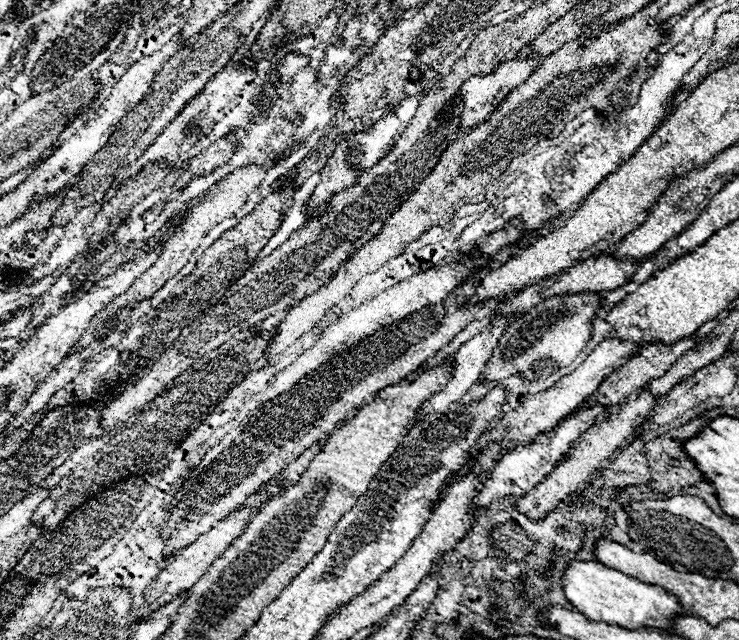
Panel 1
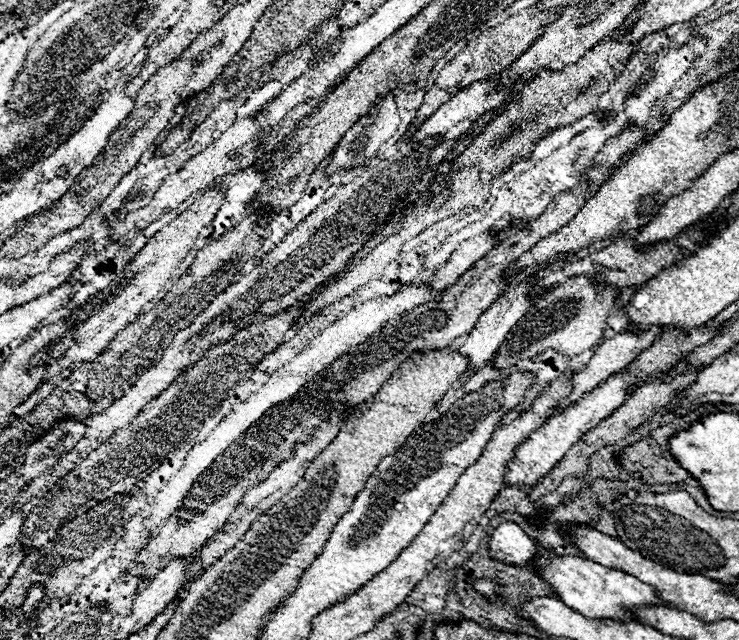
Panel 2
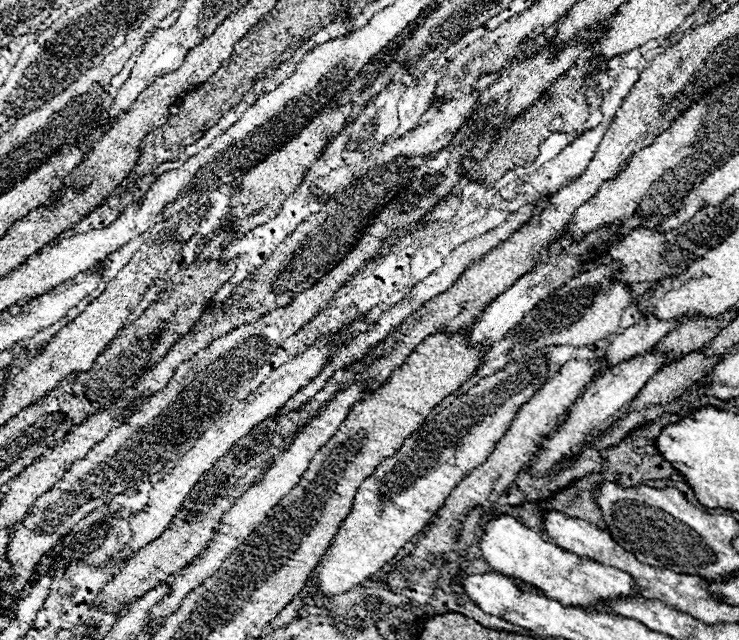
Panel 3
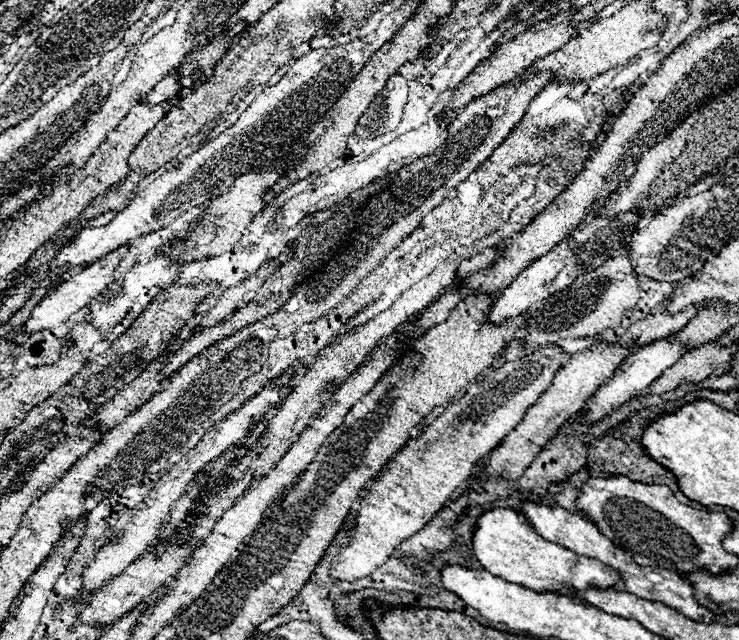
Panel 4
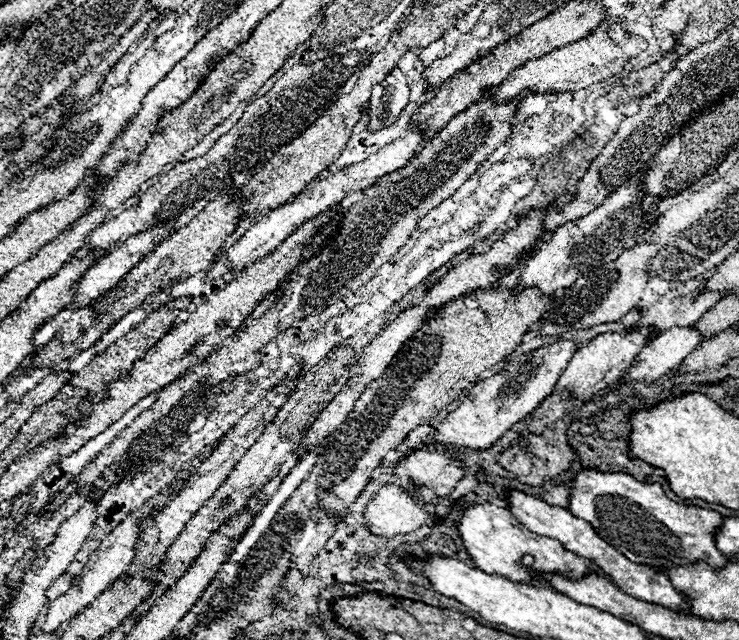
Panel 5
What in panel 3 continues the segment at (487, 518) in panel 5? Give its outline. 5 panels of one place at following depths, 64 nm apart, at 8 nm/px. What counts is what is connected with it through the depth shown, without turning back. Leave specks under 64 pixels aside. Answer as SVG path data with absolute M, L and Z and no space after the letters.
M496 514L486 522L484 534L480 538L480 552L492 570L508 578L520 578L542 590L546 596L556 598L564 604L600 610L602 600L638 594L632 578L626 572L562 550L560 546L542 540L536 530L524 526L518 522L518 518L508 514Z

